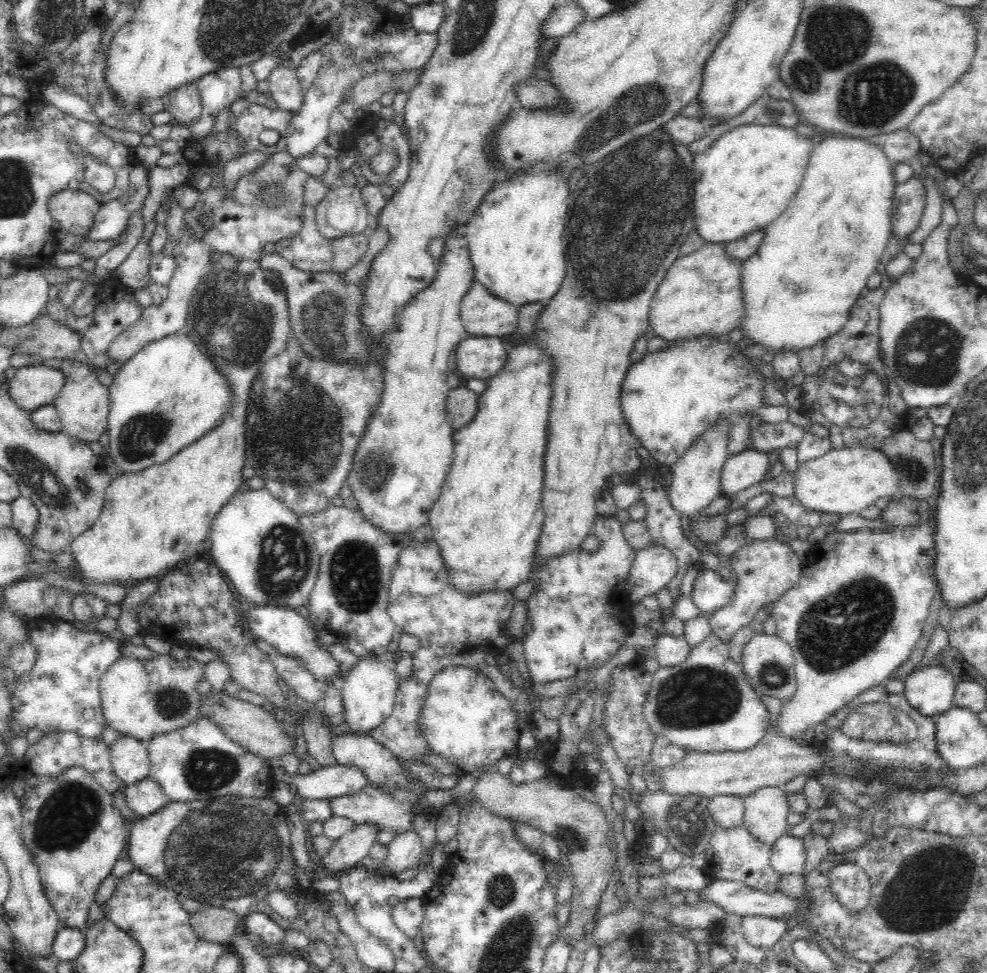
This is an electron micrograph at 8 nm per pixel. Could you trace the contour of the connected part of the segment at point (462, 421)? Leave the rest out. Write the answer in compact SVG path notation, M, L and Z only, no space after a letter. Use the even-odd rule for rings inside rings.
M457 386L448 392L446 399L446 418L455 430L470 424L478 408L478 395L468 387Z

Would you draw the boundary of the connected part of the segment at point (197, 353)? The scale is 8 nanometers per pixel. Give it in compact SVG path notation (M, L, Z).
M181 331L147 344L124 363L109 386L107 432L110 444L106 449L115 465L123 473L140 472L149 466L166 462L207 432L213 431L227 415L233 399L231 384L219 370L207 353Z

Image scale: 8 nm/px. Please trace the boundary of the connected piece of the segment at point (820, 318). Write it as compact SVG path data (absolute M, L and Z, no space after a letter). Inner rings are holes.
M829 136L822 142L818 142L812 150L812 158L806 166L806 176L796 192L796 196L790 200L790 206L782 212L780 218L776 218L772 224L764 228L763 243L757 248L757 251L743 261L743 271L741 272L741 285L743 288L743 301L745 306L741 328L744 329L744 341L758 343L764 350L778 352L778 350L792 350L792 348L806 348L824 342L828 336L838 332L846 324L852 304L860 298L863 288L866 287L866 280L869 276L876 273L876 266L880 264L882 252L886 250L886 244L892 233L892 213L895 186L893 180L894 164L888 161L886 154L876 145L869 142L868 139L858 137Z

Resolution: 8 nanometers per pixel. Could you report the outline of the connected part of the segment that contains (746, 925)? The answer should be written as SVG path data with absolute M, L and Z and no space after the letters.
M743 916L741 927L748 944L759 948L770 948L776 944L787 929L787 919L773 916Z

